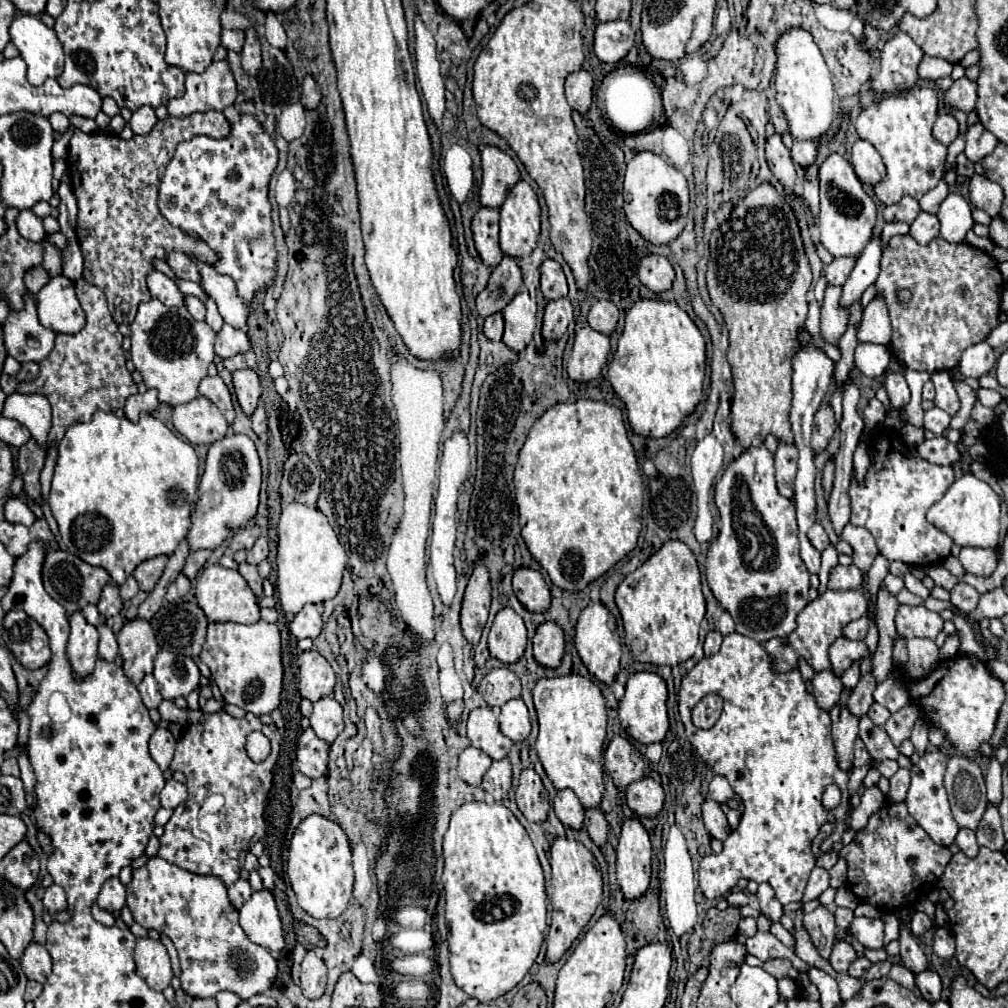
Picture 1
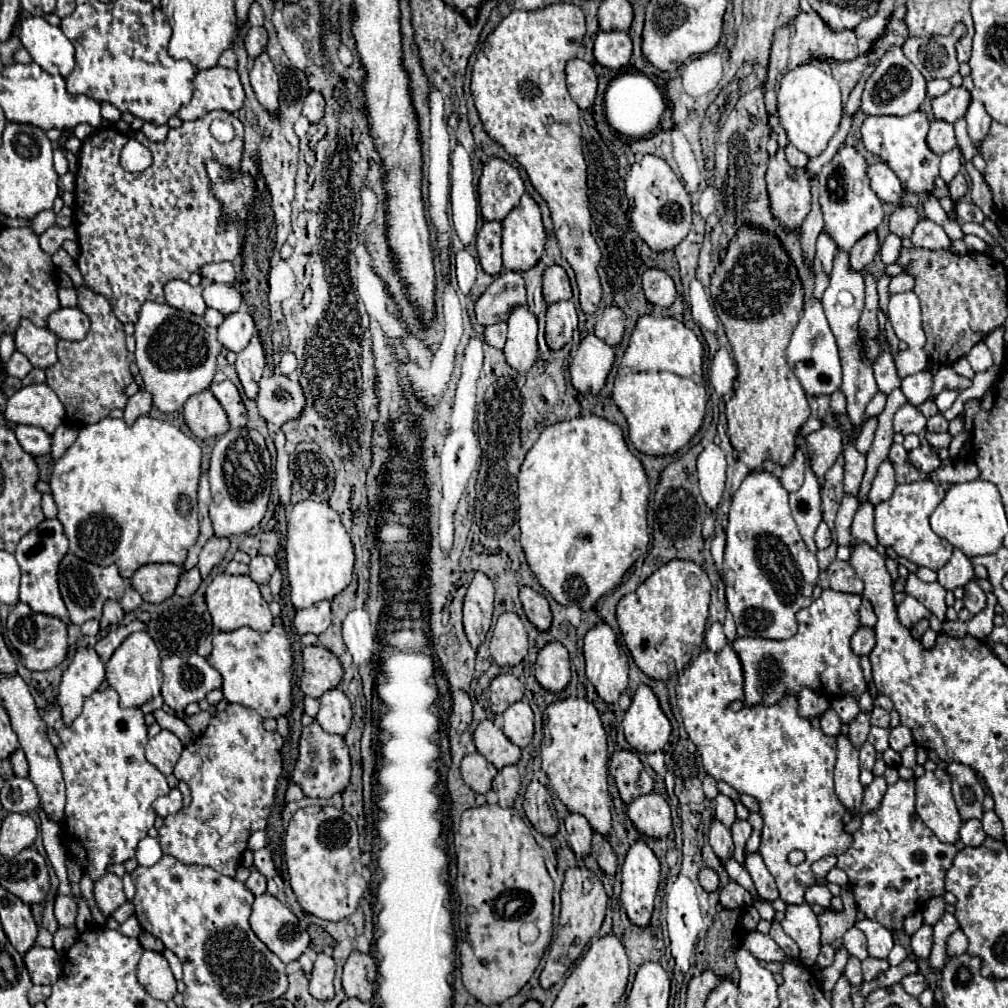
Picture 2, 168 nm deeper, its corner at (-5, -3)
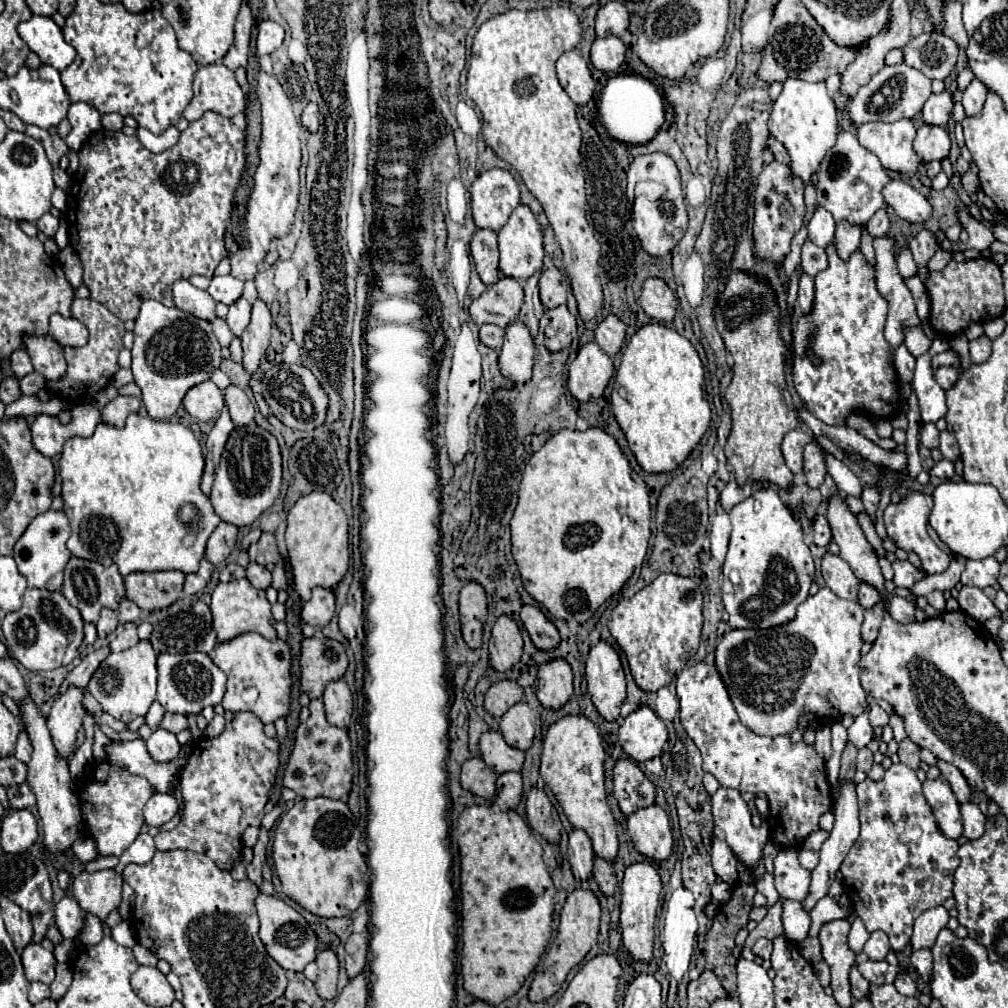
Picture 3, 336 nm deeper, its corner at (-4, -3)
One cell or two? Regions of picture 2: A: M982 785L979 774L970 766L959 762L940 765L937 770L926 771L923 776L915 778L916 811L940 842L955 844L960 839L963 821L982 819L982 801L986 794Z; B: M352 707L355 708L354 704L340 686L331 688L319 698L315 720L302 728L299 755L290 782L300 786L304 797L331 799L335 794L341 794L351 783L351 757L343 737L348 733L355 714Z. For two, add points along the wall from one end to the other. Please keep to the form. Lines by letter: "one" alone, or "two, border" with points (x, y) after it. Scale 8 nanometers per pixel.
A: two, border (945, 766), (944, 769), (950, 777), (952, 799), (963, 820)
B: two, border (315, 718), (327, 731), (343, 736)

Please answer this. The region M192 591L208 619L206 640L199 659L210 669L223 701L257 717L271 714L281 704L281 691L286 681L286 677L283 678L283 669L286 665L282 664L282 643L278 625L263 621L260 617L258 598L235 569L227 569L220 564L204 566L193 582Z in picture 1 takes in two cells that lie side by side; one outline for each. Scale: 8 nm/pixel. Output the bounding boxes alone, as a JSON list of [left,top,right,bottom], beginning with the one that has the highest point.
[[192,564,262,624],[199,619,283,717]]

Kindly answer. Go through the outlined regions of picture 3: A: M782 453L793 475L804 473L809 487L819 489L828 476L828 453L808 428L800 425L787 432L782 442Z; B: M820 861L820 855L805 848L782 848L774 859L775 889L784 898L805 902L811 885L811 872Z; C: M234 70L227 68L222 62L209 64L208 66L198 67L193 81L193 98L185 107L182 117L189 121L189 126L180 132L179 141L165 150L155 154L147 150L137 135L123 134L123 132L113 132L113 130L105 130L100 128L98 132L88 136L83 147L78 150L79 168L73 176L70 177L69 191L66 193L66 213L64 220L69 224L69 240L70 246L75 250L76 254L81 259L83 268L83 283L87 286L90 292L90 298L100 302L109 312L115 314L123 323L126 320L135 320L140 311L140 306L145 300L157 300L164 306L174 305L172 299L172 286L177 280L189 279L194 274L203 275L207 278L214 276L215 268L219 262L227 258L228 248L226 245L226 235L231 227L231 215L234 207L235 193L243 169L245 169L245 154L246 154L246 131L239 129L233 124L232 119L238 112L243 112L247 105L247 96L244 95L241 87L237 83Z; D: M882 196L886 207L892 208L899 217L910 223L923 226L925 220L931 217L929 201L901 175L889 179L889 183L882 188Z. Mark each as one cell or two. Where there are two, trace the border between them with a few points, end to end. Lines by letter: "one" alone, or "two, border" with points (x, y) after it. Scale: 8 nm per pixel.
A: two, border (814, 440), (812, 439), (803, 449), (802, 470), (804, 472)
B: two, border (799, 850), (797, 854), (798, 862), (810, 872)
C: two, border (230, 118), (216, 111), (208, 110), (189, 123)
D: one

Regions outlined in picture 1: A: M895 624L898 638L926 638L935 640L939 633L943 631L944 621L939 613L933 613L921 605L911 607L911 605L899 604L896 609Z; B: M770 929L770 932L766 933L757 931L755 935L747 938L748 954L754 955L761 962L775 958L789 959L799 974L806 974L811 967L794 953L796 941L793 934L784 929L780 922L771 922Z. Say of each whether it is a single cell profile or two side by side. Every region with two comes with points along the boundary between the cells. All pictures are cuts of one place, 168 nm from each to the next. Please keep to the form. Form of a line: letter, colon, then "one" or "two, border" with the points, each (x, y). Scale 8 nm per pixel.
A: one
B: two, border (770, 932), (782, 942), (793, 951)

